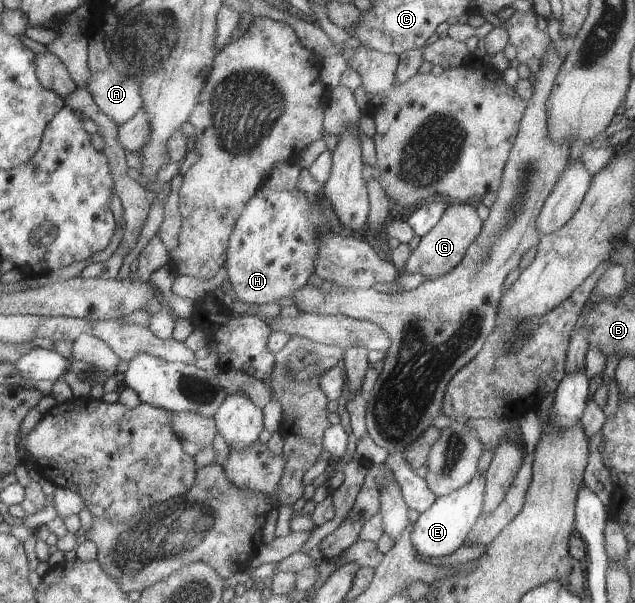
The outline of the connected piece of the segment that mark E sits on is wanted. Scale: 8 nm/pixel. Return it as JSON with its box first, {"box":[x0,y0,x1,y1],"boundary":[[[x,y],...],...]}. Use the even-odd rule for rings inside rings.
{"box":[410,471,486,558],"boundary":[[[477,471],[466,486],[448,496],[438,497],[434,504],[420,514],[410,527],[410,540],[416,552],[428,558],[442,558],[465,545],[470,530],[481,517],[482,504],[485,504],[485,485],[486,475]]]}

